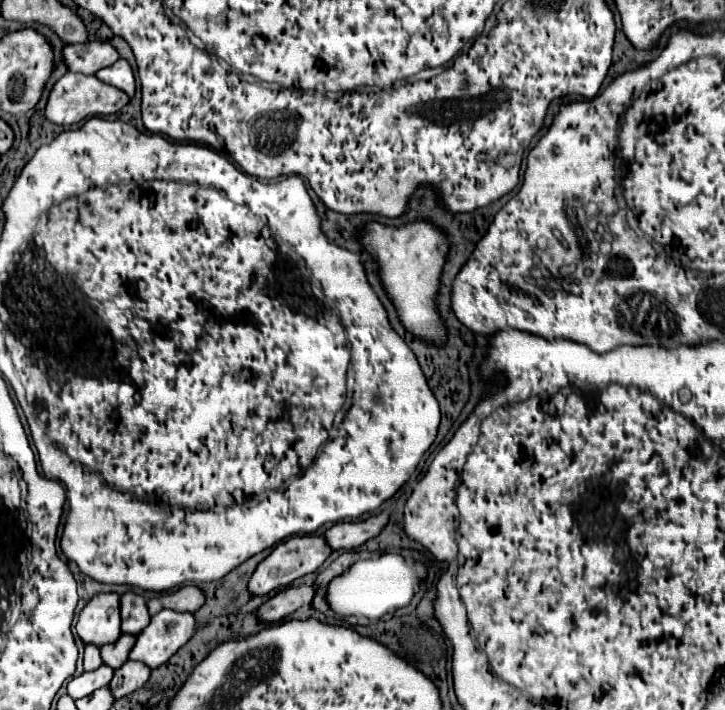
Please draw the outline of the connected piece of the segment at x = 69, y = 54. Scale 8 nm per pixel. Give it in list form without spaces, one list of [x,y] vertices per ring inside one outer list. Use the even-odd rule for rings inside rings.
[[[83,42],[83,44],[65,44],[63,62],[69,72],[95,74],[97,70],[113,64],[119,54],[109,42]]]

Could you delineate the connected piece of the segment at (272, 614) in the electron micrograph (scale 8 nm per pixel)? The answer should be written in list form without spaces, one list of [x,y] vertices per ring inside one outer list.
[[[299,586],[299,588],[283,588],[279,590],[275,596],[271,596],[265,604],[261,604],[255,612],[259,622],[269,622],[269,624],[277,624],[283,618],[287,618],[289,614],[293,614],[295,610],[299,610],[301,606],[309,604],[313,600],[315,588],[309,586]]]

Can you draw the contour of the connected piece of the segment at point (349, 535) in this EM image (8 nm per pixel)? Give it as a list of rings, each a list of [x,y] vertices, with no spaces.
[[[381,512],[361,522],[341,522],[325,530],[323,538],[333,550],[353,550],[375,538],[389,520],[389,512]]]

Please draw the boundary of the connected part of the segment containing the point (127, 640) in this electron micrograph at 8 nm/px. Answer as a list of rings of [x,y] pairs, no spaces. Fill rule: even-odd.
[[[121,634],[117,642],[107,644],[105,648],[101,648],[101,660],[103,660],[103,664],[109,666],[109,668],[113,668],[113,670],[121,668],[127,662],[127,656],[129,656],[133,644],[135,644],[135,636]]]

